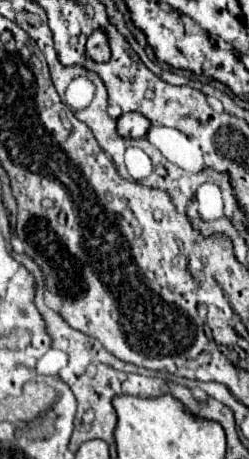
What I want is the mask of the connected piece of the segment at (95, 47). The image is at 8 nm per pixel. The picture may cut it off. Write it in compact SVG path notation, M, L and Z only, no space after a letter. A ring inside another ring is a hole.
M95 30L89 36L89 40L85 44L85 54L95 62L107 62L111 58L111 50L109 50L107 36L103 30Z

